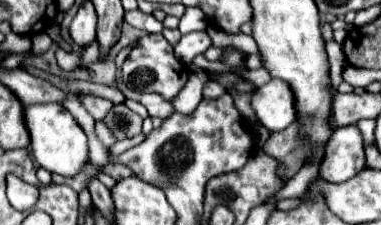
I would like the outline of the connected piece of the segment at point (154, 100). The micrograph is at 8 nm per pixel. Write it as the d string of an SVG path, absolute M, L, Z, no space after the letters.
M131 46L123 48L115 57L116 84L118 89L125 94L127 99L129 98L141 102L141 104L147 108L149 116L157 116L157 118L161 118L161 120L169 118L169 116L175 112L175 108L173 108L173 104L171 104L169 100L161 100L159 94L149 94L149 92L143 94L141 91L130 89L128 85L122 81L121 67L125 56L127 56L127 52L129 52L129 48L131 48Z

